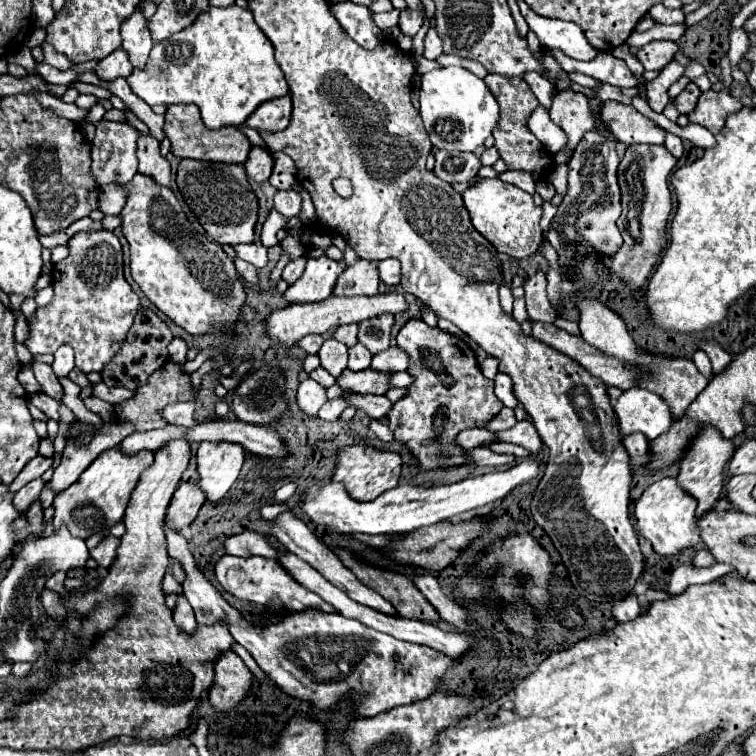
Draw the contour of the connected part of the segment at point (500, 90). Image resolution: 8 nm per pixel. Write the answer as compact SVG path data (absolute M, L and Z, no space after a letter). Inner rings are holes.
M486 75L484 83L488 85L488 89L492 91L492 95L496 97L498 105L500 105L500 119L498 125L494 127L492 135L496 139L494 147L498 149L500 157L504 159L508 169L518 169L518 171L528 171L532 173L534 181L540 183L546 173L552 169L552 155L544 149L544 145L536 139L536 135L528 129L528 119L536 109L536 97L530 91L526 81L512 81L508 77L500 77L500 75Z

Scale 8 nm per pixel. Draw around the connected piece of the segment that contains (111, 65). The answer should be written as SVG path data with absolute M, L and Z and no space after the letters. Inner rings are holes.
M116 49L114 53L110 53L108 57L104 57L98 65L96 65L96 75L104 81L112 81L118 77L128 77L132 73L132 65L128 61L128 55L124 53L124 49Z

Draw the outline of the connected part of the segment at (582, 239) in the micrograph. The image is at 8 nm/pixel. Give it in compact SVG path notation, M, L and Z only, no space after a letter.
M592 129L584 135L568 161L568 193L558 205L558 213L548 229L548 241L562 259L594 251L614 255L620 247L620 231L616 229L616 219L620 217L620 189L616 181L620 155L616 147L618 143L614 139Z

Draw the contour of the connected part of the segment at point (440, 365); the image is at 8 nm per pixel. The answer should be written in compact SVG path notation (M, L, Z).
M410 319L400 329L396 343L408 355L406 371L414 383L406 387L406 395L388 413L388 427L394 439L404 443L424 469L462 465L466 451L454 445L454 437L464 429L484 427L502 409L494 395L494 381L482 375L476 355L466 341L440 327L430 327L422 319Z

